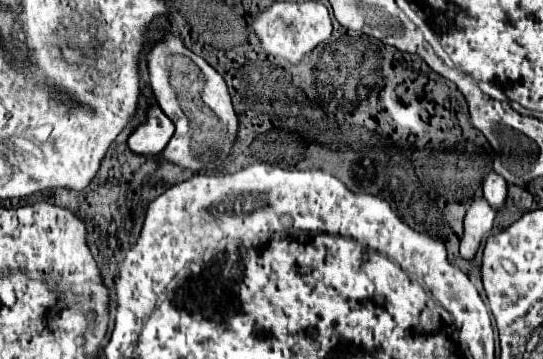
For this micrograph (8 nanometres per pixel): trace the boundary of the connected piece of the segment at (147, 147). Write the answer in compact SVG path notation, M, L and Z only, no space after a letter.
M157 103L149 105L147 119L133 129L127 139L127 145L133 153L139 155L157 155L165 149L173 135L171 119L159 109Z

